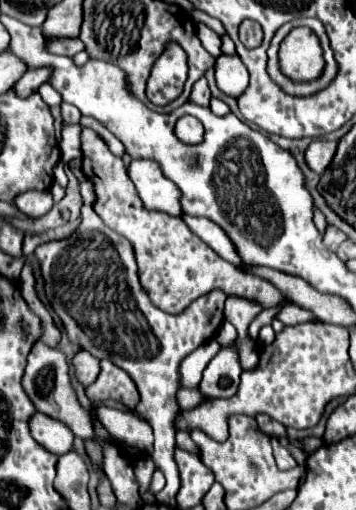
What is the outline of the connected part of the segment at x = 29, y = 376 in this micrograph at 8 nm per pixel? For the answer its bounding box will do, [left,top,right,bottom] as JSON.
[22,341,96,441]

